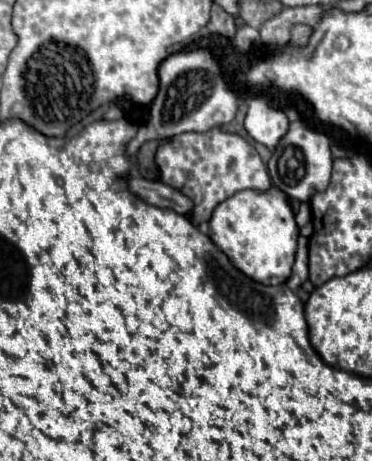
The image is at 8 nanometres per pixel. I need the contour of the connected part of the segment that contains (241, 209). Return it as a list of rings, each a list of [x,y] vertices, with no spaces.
[[[272,186],[268,192],[236,192],[214,208],[208,222],[208,236],[248,278],[266,286],[278,286],[290,278],[298,228],[288,198],[282,190]]]

